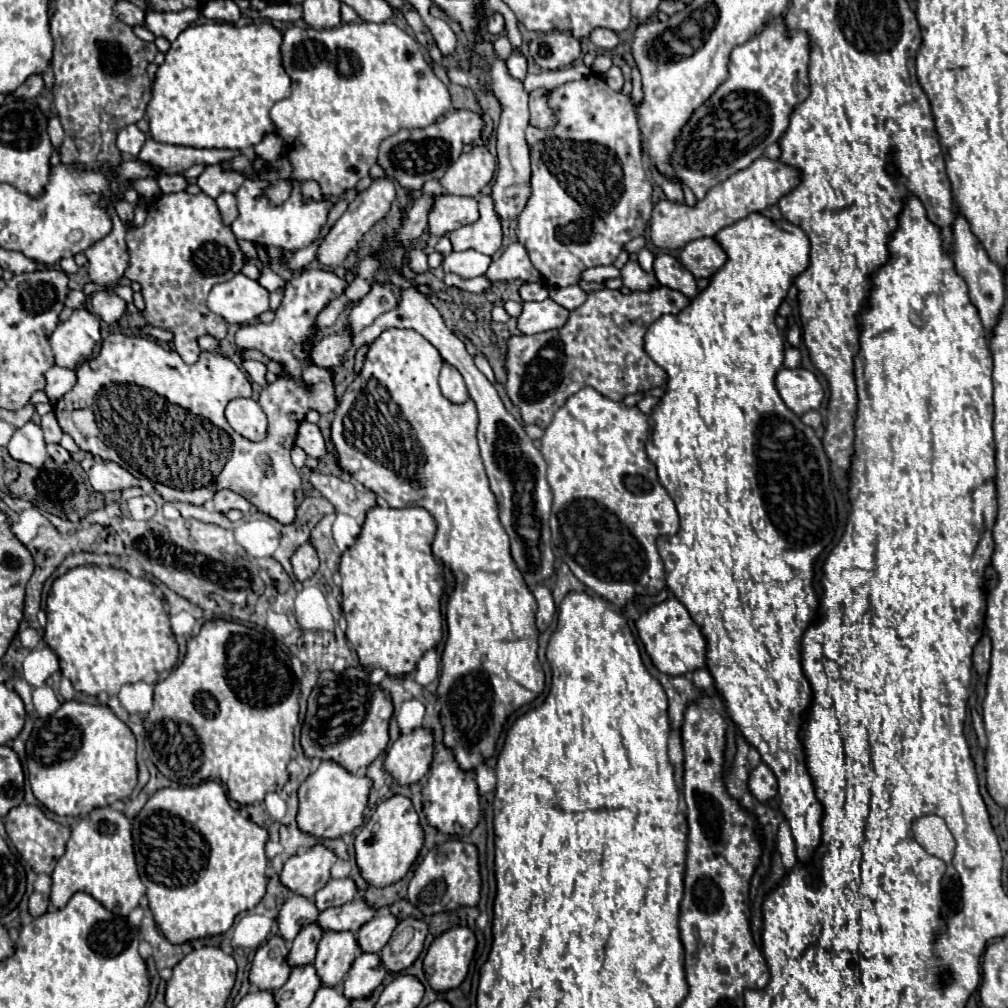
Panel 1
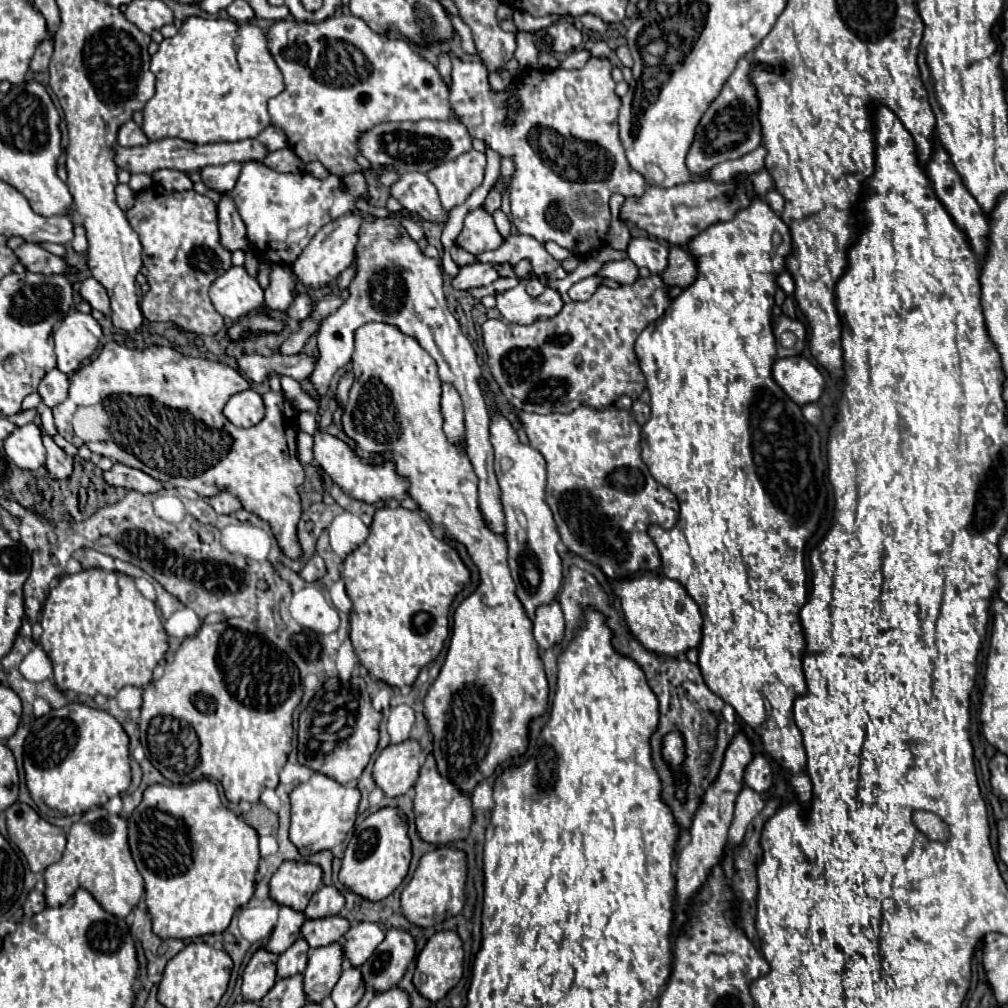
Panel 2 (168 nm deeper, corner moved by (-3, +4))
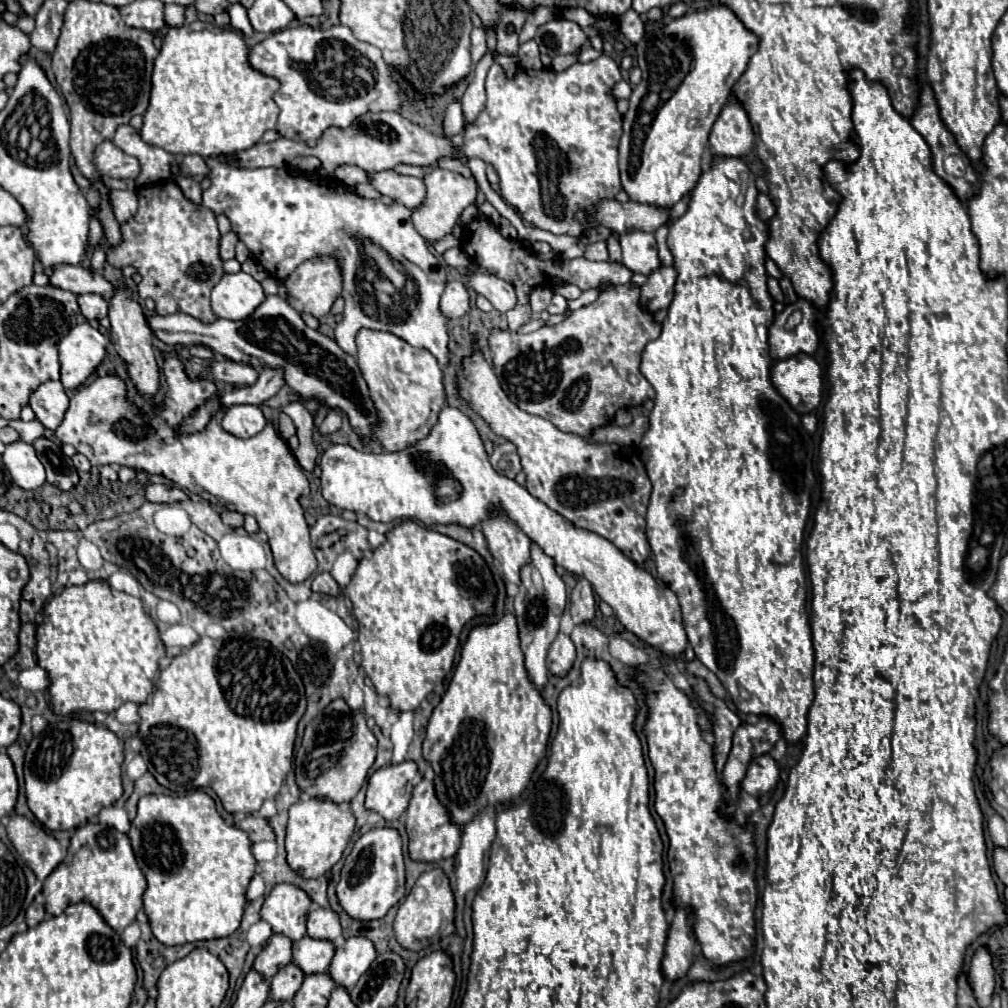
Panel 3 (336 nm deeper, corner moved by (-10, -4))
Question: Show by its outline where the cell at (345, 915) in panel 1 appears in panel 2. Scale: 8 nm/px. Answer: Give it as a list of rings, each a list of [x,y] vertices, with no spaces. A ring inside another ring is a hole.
[[[337,914],[337,916],[307,920],[301,928],[301,936],[309,942],[311,948],[319,948],[341,940],[347,930],[349,930],[349,920]]]

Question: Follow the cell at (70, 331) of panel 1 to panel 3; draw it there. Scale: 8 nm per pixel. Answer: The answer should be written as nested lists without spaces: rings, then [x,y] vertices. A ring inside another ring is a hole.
[[[88,322],[74,326],[58,344],[60,382],[70,392],[80,388],[106,356],[108,338]]]

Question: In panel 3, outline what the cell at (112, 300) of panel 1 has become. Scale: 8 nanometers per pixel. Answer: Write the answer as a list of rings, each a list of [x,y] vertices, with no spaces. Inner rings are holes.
[[[82,294],[78,296],[78,306],[86,320],[102,320],[108,316],[108,304],[106,300],[102,300],[102,296]]]

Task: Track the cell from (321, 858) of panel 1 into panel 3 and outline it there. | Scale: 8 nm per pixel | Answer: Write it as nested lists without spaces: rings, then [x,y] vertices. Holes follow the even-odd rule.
[[[278,884],[266,896],[260,918],[270,924],[274,934],[282,934],[292,942],[306,936],[306,916],[312,900],[306,892],[292,884]]]

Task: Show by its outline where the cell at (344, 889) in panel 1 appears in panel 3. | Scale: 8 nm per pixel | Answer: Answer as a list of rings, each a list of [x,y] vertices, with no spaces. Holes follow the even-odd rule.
[[[316,908],[308,914],[308,936],[314,940],[330,940],[338,942],[342,936],[342,928],[338,922],[338,914],[330,908]]]

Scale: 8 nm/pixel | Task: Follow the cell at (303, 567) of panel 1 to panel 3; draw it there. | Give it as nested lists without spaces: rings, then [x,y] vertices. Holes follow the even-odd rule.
[[[322,572],[312,580],[312,590],[320,592],[320,594],[328,594],[328,596],[338,596],[340,588],[336,584],[336,580],[330,576],[330,572]]]

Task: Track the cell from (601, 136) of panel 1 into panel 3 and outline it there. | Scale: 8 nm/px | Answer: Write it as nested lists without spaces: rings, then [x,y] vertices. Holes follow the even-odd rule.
[[[600,54],[592,62],[576,62],[562,72],[550,68],[526,70],[520,68],[512,78],[508,78],[500,64],[492,64],[486,78],[486,106],[474,124],[464,130],[462,152],[470,158],[482,158],[492,164],[500,178],[500,196],[506,204],[516,208],[526,224],[532,224],[552,234],[582,236],[586,228],[596,226],[592,220],[588,224],[578,224],[574,220],[576,210],[590,208],[590,204],[600,198],[614,198],[620,186],[618,172],[618,142],[622,136],[622,114],[616,110],[616,100],[608,94],[610,88],[622,80],[618,64]]]

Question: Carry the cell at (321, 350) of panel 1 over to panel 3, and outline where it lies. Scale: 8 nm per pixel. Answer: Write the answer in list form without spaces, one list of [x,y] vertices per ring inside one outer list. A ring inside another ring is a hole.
[[[222,360],[222,362],[212,362],[208,366],[208,374],[214,380],[222,380],[234,386],[250,386],[258,378],[258,372],[250,368],[248,364],[238,364],[232,360]]]

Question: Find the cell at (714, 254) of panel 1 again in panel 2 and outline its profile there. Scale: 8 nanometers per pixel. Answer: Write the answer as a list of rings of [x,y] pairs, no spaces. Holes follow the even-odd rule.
[[[673,246],[669,250],[669,266],[661,274],[667,286],[691,286],[697,280],[697,262],[683,246]]]

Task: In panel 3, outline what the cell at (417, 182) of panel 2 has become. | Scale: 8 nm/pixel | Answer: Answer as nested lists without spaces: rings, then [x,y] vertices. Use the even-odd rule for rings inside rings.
[[[382,170],[382,172],[368,172],[370,184],[384,196],[390,196],[394,202],[404,204],[406,208],[414,210],[418,204],[422,204],[426,186],[420,178],[402,176],[394,170]]]

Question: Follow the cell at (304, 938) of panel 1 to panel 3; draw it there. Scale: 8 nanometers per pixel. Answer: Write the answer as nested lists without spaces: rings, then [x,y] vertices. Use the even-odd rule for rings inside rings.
[[[288,964],[270,980],[270,1000],[274,1002],[290,1002],[298,988],[302,986],[304,972],[300,968],[294,968],[294,964]]]

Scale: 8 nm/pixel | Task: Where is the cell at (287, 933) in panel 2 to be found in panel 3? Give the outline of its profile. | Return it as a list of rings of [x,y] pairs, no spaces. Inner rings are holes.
[[[272,936],[264,946],[264,950],[256,956],[252,968],[266,980],[270,980],[278,970],[290,964],[290,948],[292,942],[286,940],[286,936]]]

